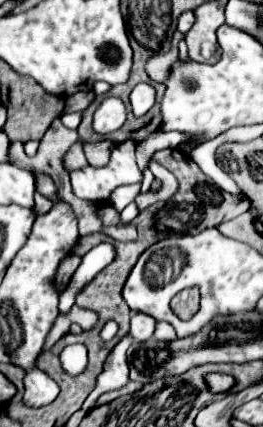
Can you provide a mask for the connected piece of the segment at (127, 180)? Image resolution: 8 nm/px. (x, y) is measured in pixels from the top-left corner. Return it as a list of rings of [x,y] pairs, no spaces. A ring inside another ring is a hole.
[[[126,140],[116,144],[112,150],[112,158],[102,168],[86,166],[82,170],[72,172],[72,190],[80,198],[108,198],[114,188],[120,184],[134,184],[142,180],[142,174],[136,166],[134,158],[136,144]]]

